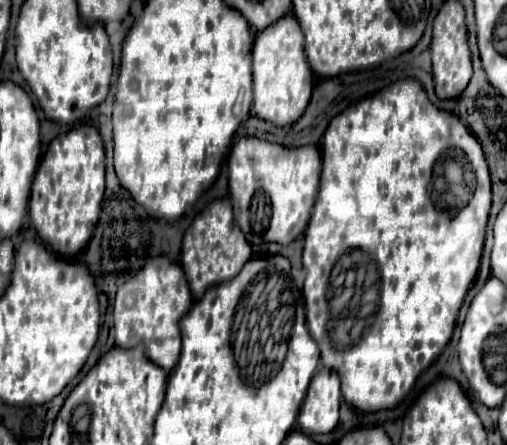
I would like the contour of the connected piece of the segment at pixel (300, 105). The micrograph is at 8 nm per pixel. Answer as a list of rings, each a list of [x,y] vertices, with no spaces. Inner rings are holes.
[[[285,16],[267,30],[259,32],[253,44],[253,110],[255,116],[267,120],[275,126],[289,126],[301,118],[305,112],[315,78],[309,70],[301,28],[293,16]]]

